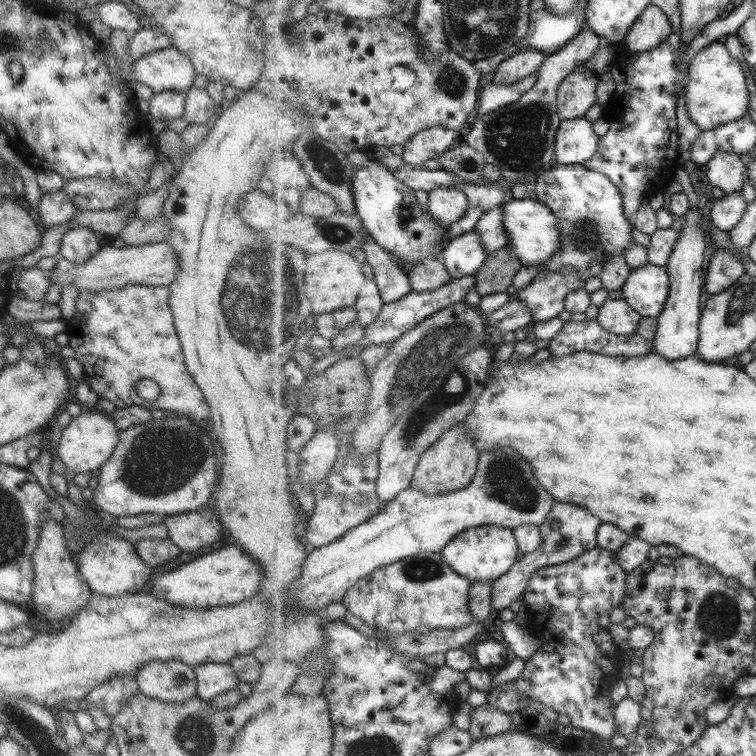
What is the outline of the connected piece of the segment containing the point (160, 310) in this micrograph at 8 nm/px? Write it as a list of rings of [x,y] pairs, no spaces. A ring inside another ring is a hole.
[[[141,284],[99,293],[79,291],[75,313],[65,321],[67,345],[73,350],[73,358],[81,363],[85,380],[98,399],[109,401],[115,408],[139,406],[205,420],[210,411],[200,388],[187,373],[167,296],[169,287]],[[142,379],[157,383],[161,391],[156,400],[143,400],[137,395],[135,383]]]

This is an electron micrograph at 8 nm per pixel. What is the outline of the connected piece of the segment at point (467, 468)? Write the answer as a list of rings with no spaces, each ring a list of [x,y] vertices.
[[[465,422],[453,426],[432,448],[422,454],[412,482],[415,489],[421,489],[427,495],[437,495],[457,491],[471,484],[478,471],[479,450],[475,448],[475,442],[471,442],[467,428]]]

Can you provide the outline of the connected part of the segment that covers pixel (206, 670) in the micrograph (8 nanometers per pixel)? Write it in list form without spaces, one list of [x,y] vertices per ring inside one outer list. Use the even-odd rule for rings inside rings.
[[[203,663],[193,667],[196,696],[211,702],[214,696],[236,688],[239,680],[229,663]]]

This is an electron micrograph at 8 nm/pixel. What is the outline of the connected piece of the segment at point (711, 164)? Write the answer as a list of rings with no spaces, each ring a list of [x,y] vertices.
[[[717,152],[705,165],[706,180],[725,194],[739,192],[749,179],[748,163],[742,155],[731,152]]]

